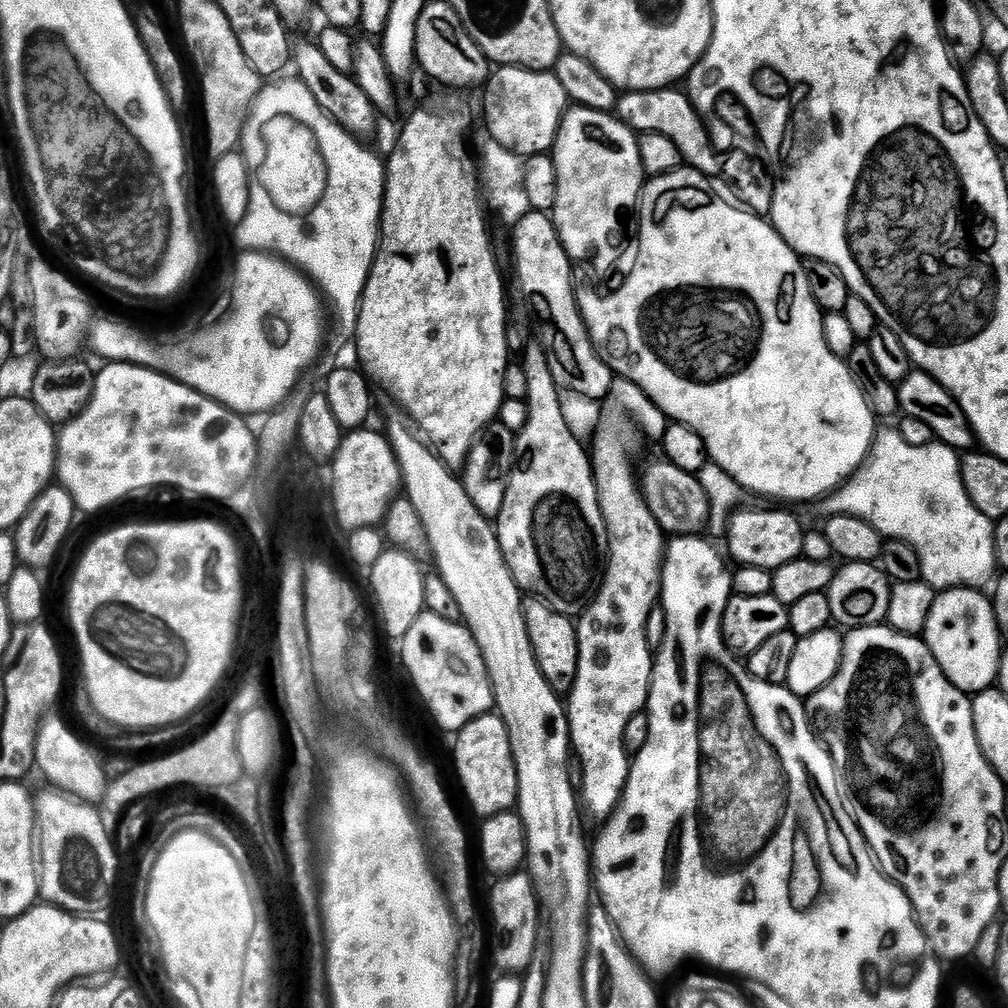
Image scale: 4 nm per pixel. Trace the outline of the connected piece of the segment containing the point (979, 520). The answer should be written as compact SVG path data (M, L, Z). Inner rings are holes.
M881 427L872 440L872 449L868 452L868 456L865 458L863 464L835 492L823 497L822 505L824 504L825 513L828 516L853 516L859 520L865 520L870 526L874 526L874 530L878 530L881 537L888 540L906 542L906 546L910 546L914 550L914 554L918 554L921 577L924 583L930 585L930 587L937 590L947 590L950 588L974 588L980 590L985 587L983 584L989 583L988 585L991 585L998 572L996 562L996 533L994 531L994 521L986 518L986 514L982 514L982 510L978 510L978 506L974 506L974 502L970 502L970 498L966 494L966 486L960 477L960 462L961 457L958 455L958 452L949 445L933 442L926 446L910 446L910 442L906 442L906 438L902 438L902 434L895 427Z

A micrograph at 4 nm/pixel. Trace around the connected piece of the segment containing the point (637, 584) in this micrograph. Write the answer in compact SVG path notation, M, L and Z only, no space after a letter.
M642 501L640 504L600 504L602 518L606 522L608 531L608 562L604 569L604 575L597 588L591 604L584 609L576 624L576 637L580 653L578 654L578 674L572 687L572 691L566 700L568 716L568 730L571 736L571 747L574 749L574 756L580 759L580 772L584 775L584 804L596 816L607 818L616 811L620 805L620 798L624 795L624 787L628 781L628 770L630 767L630 752L624 749L624 731L628 728L632 716L636 716L645 711L648 702L648 691L652 685L652 665L654 663L653 649L648 649L648 619L652 616L652 611L657 611L658 605L662 600L662 577L664 575L664 554L666 551L666 534L660 528L660 524L654 518L654 514L648 508L648 503Z

